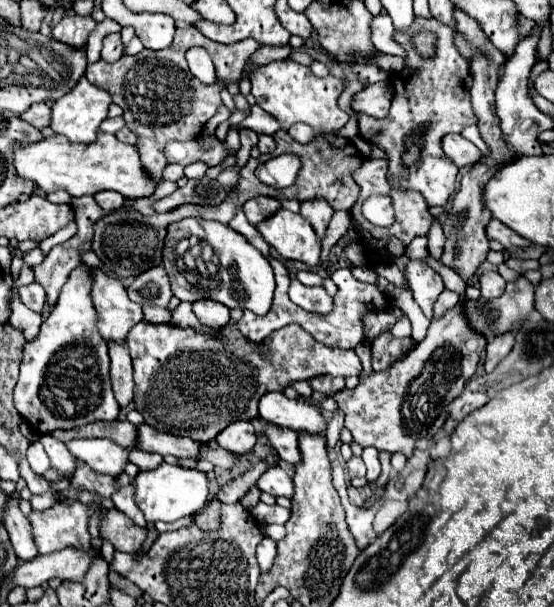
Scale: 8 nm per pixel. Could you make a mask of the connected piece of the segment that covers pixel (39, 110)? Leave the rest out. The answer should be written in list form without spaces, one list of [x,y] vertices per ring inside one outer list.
[[[33,103],[25,113],[21,113],[21,119],[37,129],[43,129],[51,123],[51,109],[45,103]]]

